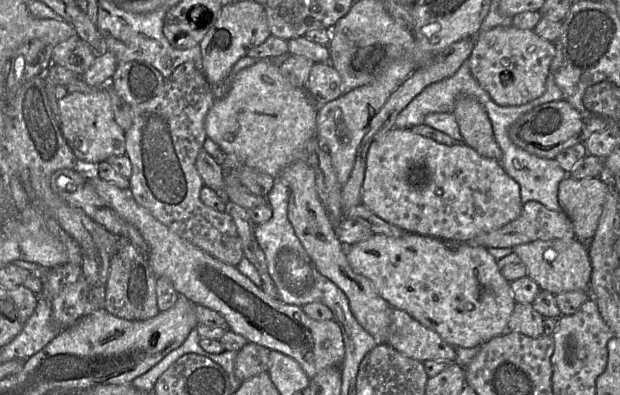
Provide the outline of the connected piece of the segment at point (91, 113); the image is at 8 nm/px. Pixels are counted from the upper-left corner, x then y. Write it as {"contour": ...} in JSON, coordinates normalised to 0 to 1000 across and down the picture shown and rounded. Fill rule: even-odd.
{"contour":[[[173,220],[147,235],[108,238],[94,256],[94,311],[108,362],[134,420],[153,420],[182,395],[203,392],[203,334],[187,311]]]}

